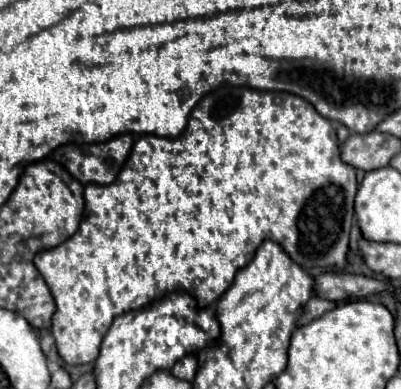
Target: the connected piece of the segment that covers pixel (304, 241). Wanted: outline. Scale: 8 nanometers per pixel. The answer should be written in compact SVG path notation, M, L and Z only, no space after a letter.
M222 85L222 89L210 91L194 107L186 135L180 135L178 139L142 135L136 139L132 153L114 183L86 185L86 189L84 189L86 211L84 211L84 219L82 219L78 231L70 239L60 243L58 247L40 251L36 255L34 265L40 271L42 279L46 281L46 285L52 291L52 297L56 301L56 311L52 315L50 329L52 329L54 341L56 341L56 347L58 347L58 355L68 365L82 365L82 363L94 361L98 357L102 337L110 329L116 315L150 307L152 303L160 301L172 293L188 293L196 299L200 309L210 307L230 287L236 271L252 261L256 249L266 239L278 243L282 247L282 251L288 253L288 257L294 263L298 263L300 267L304 267L306 271L318 271L318 269L326 269L326 267L342 269L346 265L346 255L348 255L348 237L350 237L350 227L352 227L352 217L354 217L352 205L354 205L356 189L358 189L356 169L350 167L348 163L342 163L336 129L332 127L330 119L322 117L306 99L286 93L286 91L258 91L258 89L234 87L234 85Z

